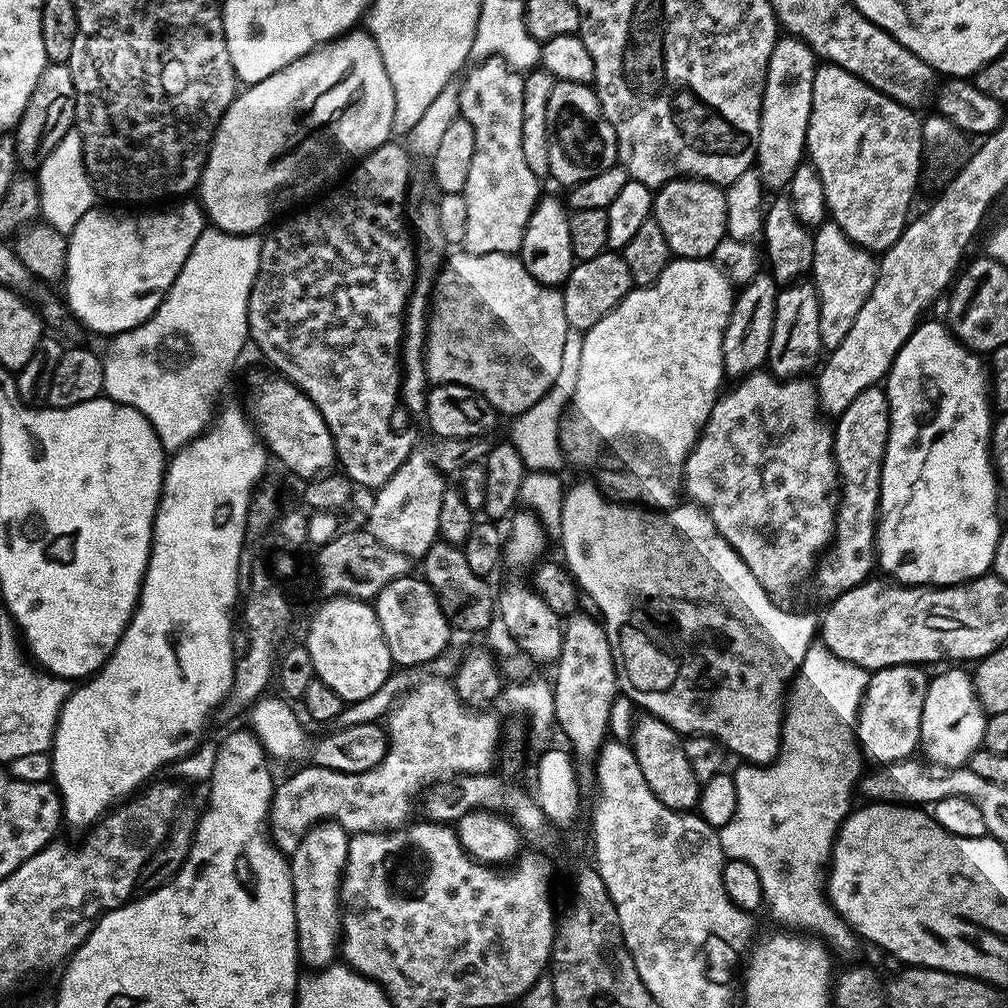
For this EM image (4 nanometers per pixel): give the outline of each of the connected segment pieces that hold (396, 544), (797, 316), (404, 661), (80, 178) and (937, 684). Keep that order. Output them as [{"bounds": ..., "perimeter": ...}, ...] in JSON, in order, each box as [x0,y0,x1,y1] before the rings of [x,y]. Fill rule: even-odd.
[{"bounds":[367,450,446,558],"perimeter":[[[418,450],[413,451],[404,464],[380,488],[375,489],[372,509],[368,512],[367,531],[382,546],[409,558],[422,558],[426,550],[435,544],[438,530],[438,509],[442,506],[442,494],[446,487],[445,477],[431,459]]]},{"bounds":[767,282,822,378],"perimeter":[[[793,282],[777,291],[776,317],[770,338],[767,371],[771,372],[773,376],[781,378],[800,378],[808,374],[812,367],[814,367],[813,369],[817,367],[822,356],[820,335],[818,334],[819,317],[820,300],[816,296],[815,284]]]},{"bounds":[374,574,450,666],"perimeter":[[[409,574],[390,582],[377,594],[374,601],[374,607],[378,622],[382,626],[384,641],[392,655],[393,665],[412,666],[408,664],[424,664],[427,660],[429,663],[435,661],[436,657],[447,649],[444,647],[448,644],[450,625],[438,606],[436,595],[432,593],[432,587],[419,575]]]},{"bounds":[38,130,98,233],"perimeter":[[[73,130],[66,133],[62,142],[50,150],[38,169],[40,182],[40,216],[51,228],[62,233],[69,233],[72,227],[97,203],[98,193],[88,178],[84,165],[84,143],[80,133]]]},{"bounds":[920,666,986,770],"perimeter":[[[948,666],[945,672],[933,675],[928,681],[926,702],[922,702],[922,726],[920,727],[920,746],[925,761],[945,770],[963,768],[984,743],[986,715],[978,702],[972,685],[972,672],[964,666]]]}]

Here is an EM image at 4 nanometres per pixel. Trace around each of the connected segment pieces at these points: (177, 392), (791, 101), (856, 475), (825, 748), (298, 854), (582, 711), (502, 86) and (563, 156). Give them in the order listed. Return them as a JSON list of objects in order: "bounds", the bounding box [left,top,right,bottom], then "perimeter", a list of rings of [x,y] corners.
[{"bounds":[103,227,261,449],"perimeter":[[[205,227],[194,242],[192,253],[164,294],[156,313],[143,320],[137,328],[117,332],[107,341],[108,356],[104,361],[103,395],[119,404],[138,410],[150,422],[165,449],[184,448],[214,419],[212,403],[220,392],[220,382],[236,364],[244,343],[249,343],[248,299],[260,269],[261,237],[256,234],[239,236],[221,228]]]},{"bounds":[754,35,818,189],"perimeter":[[[781,35],[776,41],[764,79],[764,97],[760,103],[760,125],[754,169],[765,189],[787,189],[794,170],[806,156],[808,123],[812,113],[812,91],[818,57],[803,40]]]},{"bounds":[814,386,889,601],"perimeter":[[[880,386],[862,390],[862,394],[858,394],[858,398],[854,398],[835,421],[834,451],[839,484],[836,530],[832,534],[830,547],[821,555],[814,569],[816,588],[825,596],[825,601],[835,600],[873,575],[874,561],[877,559],[876,521],[880,510],[880,479],[889,426],[888,393]]]},{"bounds":[719,642,870,949],"perimeter":[[[814,642],[806,650],[806,658],[802,662],[802,666],[792,677],[792,683],[786,693],[786,707],[784,709],[784,726],[780,730],[780,752],[776,755],[776,759],[768,765],[754,765],[745,763],[739,765],[740,768],[733,771],[732,777],[735,782],[736,790],[736,810],[727,822],[726,826],[719,829],[720,846],[729,859],[746,861],[752,865],[758,872],[761,880],[761,890],[763,903],[765,907],[781,920],[781,925],[787,926],[792,930],[803,930],[805,933],[811,934],[825,942],[833,949],[848,948],[854,939],[854,933],[848,927],[848,923],[842,919],[836,912],[836,908],[832,905],[826,891],[826,869],[829,867],[832,859],[832,843],[836,841],[836,833],[843,820],[848,817],[852,800],[852,792],[854,796],[854,785],[859,781],[862,775],[862,753],[859,743],[856,739],[856,717],[860,714],[860,700],[864,696],[864,688],[868,684],[870,672],[869,669],[858,666],[854,662],[838,658],[838,654],[834,654],[824,645],[823,642]]]},{"bounds":[291,822,350,968],"perimeter":[[[316,822],[300,839],[300,845],[291,853],[292,885],[296,907],[296,946],[301,961],[327,968],[337,959],[342,944],[342,909],[340,881],[344,863],[348,861],[350,833],[335,822]]]},{"bounds":[552,610,618,758],"perimeter":[[[580,610],[563,621],[564,641],[560,657],[554,662],[556,680],[552,684],[555,723],[560,724],[571,751],[577,757],[589,758],[595,757],[609,739],[611,706],[618,695],[618,673],[612,647],[604,633],[603,623],[595,615],[592,616]]]},{"bounds":[458,56,542,254],"perimeter":[[[489,56],[487,60],[473,63],[467,72],[468,77],[458,84],[459,115],[466,122],[470,122],[470,126],[474,126],[474,158],[470,162],[470,172],[466,174],[466,186],[462,193],[466,198],[466,232],[462,248],[463,251],[474,254],[516,254],[520,250],[526,222],[542,195],[541,181],[532,173],[530,166],[526,166],[526,154],[522,150],[524,76],[499,56]]]},{"bounds":[546,80,617,186],"perimeter":[[[556,80],[546,102],[546,126],[550,150],[550,176],[563,186],[594,178],[617,163],[616,131],[604,117],[595,87],[578,82]]]}]

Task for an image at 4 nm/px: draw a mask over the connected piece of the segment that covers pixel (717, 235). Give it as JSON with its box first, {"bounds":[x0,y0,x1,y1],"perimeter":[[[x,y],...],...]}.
{"bounds":[652,178,727,260],"perimeter":[[[681,178],[655,189],[652,216],[662,234],[666,234],[669,253],[686,260],[703,260],[716,251],[727,230],[727,198],[725,189],[709,180]]]}

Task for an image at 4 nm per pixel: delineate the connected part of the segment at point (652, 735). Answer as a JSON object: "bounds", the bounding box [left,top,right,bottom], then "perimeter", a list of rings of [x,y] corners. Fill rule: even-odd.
{"bounds":[630,714,701,811],"perimeter":[[[651,714],[639,715],[630,730],[630,747],[638,759],[643,777],[651,792],[667,808],[676,811],[691,811],[697,807],[701,783],[693,772],[689,758],[685,756],[683,739],[664,720]],[[641,716],[641,717],[640,717]]]}

